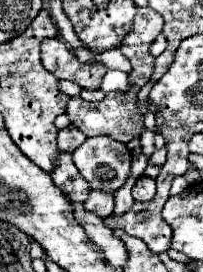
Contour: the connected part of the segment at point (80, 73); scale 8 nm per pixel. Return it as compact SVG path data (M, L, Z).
M44 39L42 41L42 65L56 75L58 79L68 79L78 83L82 89L100 89L102 77L108 71L104 63L92 61L82 63L78 57L68 49L68 45L60 39Z

